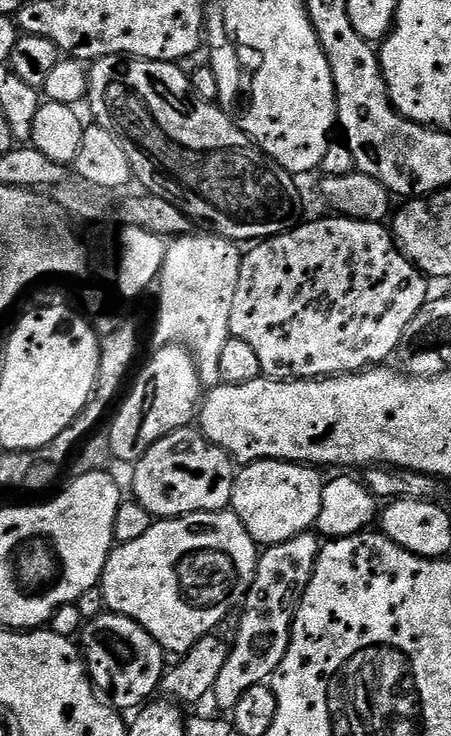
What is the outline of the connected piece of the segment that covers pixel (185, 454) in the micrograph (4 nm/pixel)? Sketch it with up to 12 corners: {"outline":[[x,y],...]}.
{"outline":[[192,426],[146,450],[131,495],[153,518],[232,503],[232,457]]}

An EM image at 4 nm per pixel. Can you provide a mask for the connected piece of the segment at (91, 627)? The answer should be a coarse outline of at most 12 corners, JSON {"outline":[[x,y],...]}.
{"outline":[[115,614],[78,644],[105,704],[136,710],[157,695],[166,653]]}

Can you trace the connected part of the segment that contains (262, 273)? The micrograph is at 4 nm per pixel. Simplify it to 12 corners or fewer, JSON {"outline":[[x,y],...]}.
{"outline":[[328,214],[243,253],[231,339],[270,380],[380,366],[429,281]]}

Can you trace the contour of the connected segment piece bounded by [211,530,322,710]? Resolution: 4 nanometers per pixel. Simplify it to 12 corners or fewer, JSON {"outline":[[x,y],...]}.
{"outline":[[321,537],[260,552],[218,707],[271,681],[310,586]]}

